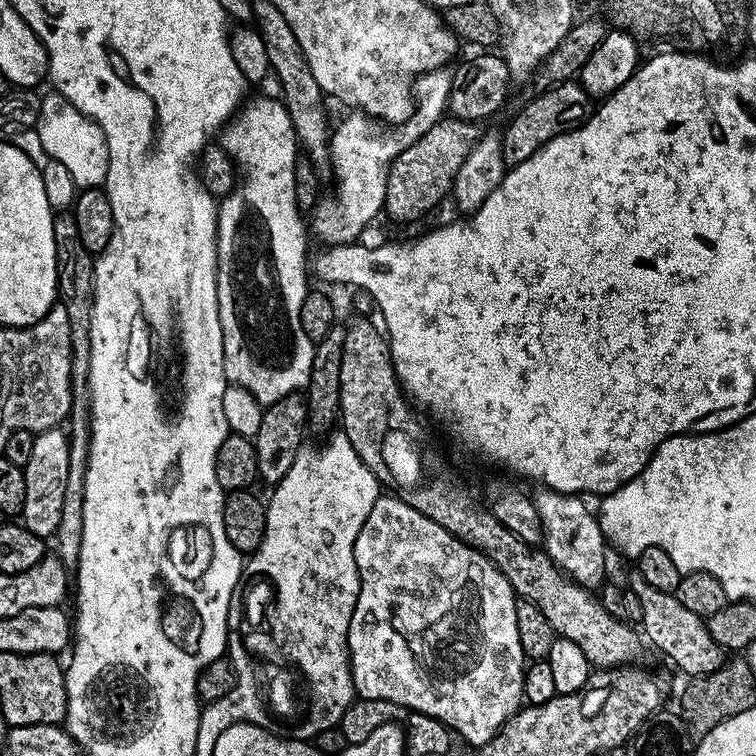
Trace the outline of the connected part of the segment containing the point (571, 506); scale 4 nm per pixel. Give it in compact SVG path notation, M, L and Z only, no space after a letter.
M541 487L540 493L534 496L534 503L540 519L540 527L542 529L542 547L547 552L548 557L554 561L560 569L565 572L577 584L581 584L583 588L596 590L605 583L604 563L608 560L609 549L606 547L604 539L604 531L600 528L600 521L597 513L592 512L583 504L581 497L576 494L566 492L554 492L551 488Z

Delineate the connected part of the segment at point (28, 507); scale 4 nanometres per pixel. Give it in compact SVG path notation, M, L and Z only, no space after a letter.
M57 426L55 428L47 428L45 432L35 433L32 437L32 445L30 446L30 458L22 467L24 469L24 481L26 482L22 523L25 528L30 529L34 534L45 538L51 537L53 533L55 533L58 522L62 518L62 498L66 494L66 478L68 477L68 437L65 429Z

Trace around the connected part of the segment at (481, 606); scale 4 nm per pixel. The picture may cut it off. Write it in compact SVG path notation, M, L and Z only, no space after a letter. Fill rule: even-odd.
M381 494L370 510L370 518L362 522L362 530L358 530L358 538L354 542L354 562L360 575L360 593L354 606L354 614L350 618L348 631L348 662L352 665L352 685L356 688L357 697L361 700L385 700L401 704L414 712L421 712L435 720L441 720L447 728L457 732L468 746L479 746L490 742L497 732L504 727L511 716L521 707L524 695L524 670L526 657L522 650L522 642L518 642L518 614L516 613L517 594L510 582L477 548L462 543L458 537L452 536L438 522L426 518L414 506L395 494ZM508 640L508 652L504 648L488 648L488 644L504 644Z

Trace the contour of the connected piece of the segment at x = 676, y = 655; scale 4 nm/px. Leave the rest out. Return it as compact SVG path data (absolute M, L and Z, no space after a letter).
M632 570L628 580L632 583L629 584L630 591L642 602L642 618L638 624L651 647L653 644L670 663L677 664L688 678L717 672L724 665L725 649L720 648L714 638L710 638L710 630L703 617L682 606L673 593L654 590L654 586L650 586L650 582L646 582L638 570Z

